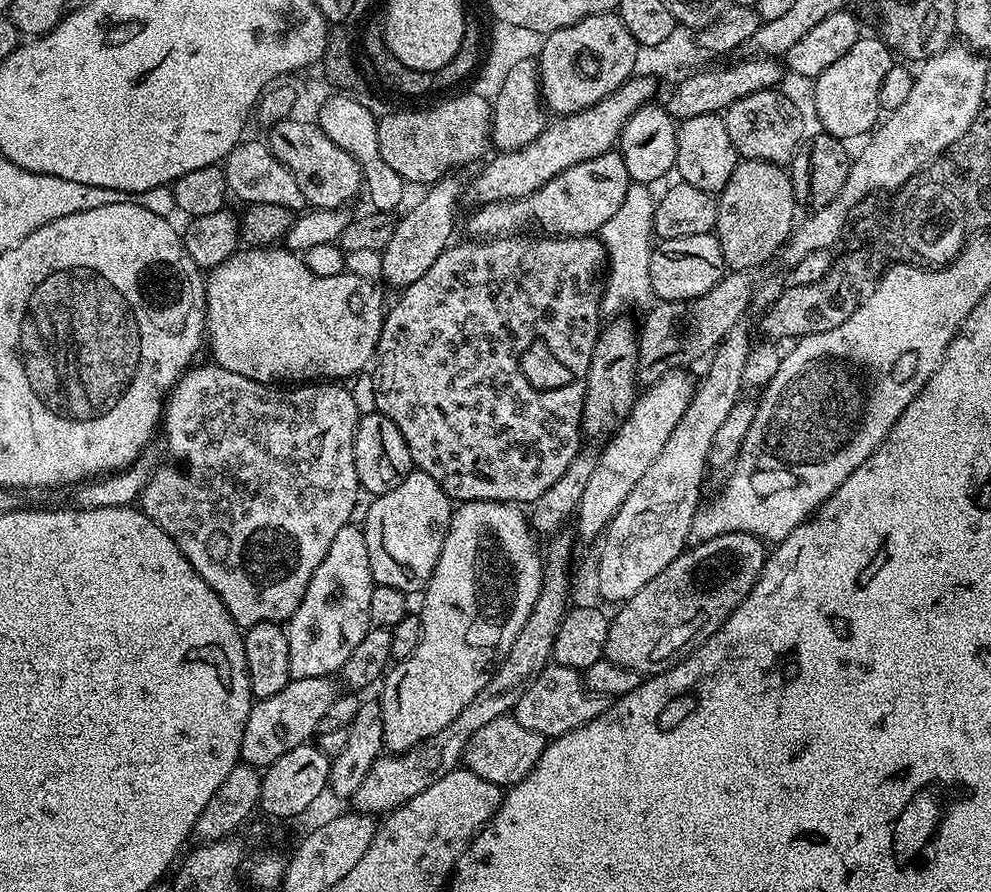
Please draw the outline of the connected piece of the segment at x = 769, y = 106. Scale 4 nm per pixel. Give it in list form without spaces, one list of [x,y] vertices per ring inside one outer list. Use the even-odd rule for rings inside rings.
[[[763,88],[758,94],[746,94],[746,98],[738,98],[722,114],[726,134],[730,134],[730,142],[734,142],[737,157],[745,160],[761,160],[781,166],[791,165],[794,154],[804,141],[804,116],[800,108],[776,88]]]

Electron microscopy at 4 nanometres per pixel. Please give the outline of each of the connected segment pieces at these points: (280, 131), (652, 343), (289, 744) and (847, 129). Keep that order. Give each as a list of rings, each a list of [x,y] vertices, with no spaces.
[[[296,119],[283,120],[267,129],[266,143],[269,150],[274,158],[278,158],[278,162],[282,162],[282,166],[286,166],[286,170],[290,170],[290,174],[294,174],[294,178],[298,178],[298,187],[302,189],[305,201],[312,208],[348,206],[362,192],[358,162],[337,143],[332,142],[315,123],[307,124],[304,120]]]
[[[735,272],[725,275],[706,294],[686,300],[659,301],[646,316],[638,330],[639,366],[637,377],[641,383],[650,385],[663,374],[709,355],[715,351],[722,338],[738,324],[746,308],[754,298],[753,277],[749,273]]]
[[[327,676],[293,678],[286,686],[282,686],[282,690],[278,690],[278,694],[265,700],[256,700],[246,718],[246,730],[242,734],[241,761],[249,764],[251,768],[263,770],[274,762],[278,762],[278,758],[282,758],[282,754],[286,754],[286,750],[294,750],[294,746],[309,743],[320,732],[320,723],[326,710],[330,710],[330,706],[334,706],[336,701],[338,689],[331,684],[332,682]]]
[[[868,34],[861,35],[861,38],[858,42],[854,42],[854,46],[850,46],[850,50],[846,50],[846,54],[842,54],[842,58],[838,58],[838,62],[834,62],[828,67],[827,70],[822,70],[822,74],[820,76],[815,77],[814,83],[816,84],[812,88],[812,108],[816,111],[816,116],[820,119],[819,127],[823,129],[823,131],[829,132],[834,138],[838,138],[839,140],[845,142],[851,142],[855,136],[864,136],[867,137],[869,133],[873,131],[877,127],[878,121],[882,116],[882,109],[880,103],[878,102],[878,90],[882,90],[882,78],[886,78],[886,70],[890,70],[894,63],[894,53],[891,48],[888,47],[887,44],[884,43],[883,40],[880,39],[879,35],[872,34],[872,36],[868,36]]]

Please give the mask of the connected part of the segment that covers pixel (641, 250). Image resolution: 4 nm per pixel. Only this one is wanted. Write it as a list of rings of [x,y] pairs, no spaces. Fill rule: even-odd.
[[[629,183],[622,206],[598,233],[599,240],[608,252],[606,279],[602,284],[602,308],[608,314],[624,314],[635,304],[644,304],[652,296],[650,286],[650,258],[654,247],[652,219],[656,209],[653,189],[647,184]]]

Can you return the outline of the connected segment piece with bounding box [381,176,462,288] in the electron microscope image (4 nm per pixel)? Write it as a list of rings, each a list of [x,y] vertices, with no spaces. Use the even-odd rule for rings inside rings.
[[[447,176],[429,187],[426,198],[407,209],[397,219],[394,233],[381,252],[381,277],[392,286],[405,288],[422,278],[434,264],[434,259],[445,251],[454,230],[458,200],[462,186],[455,176]]]

